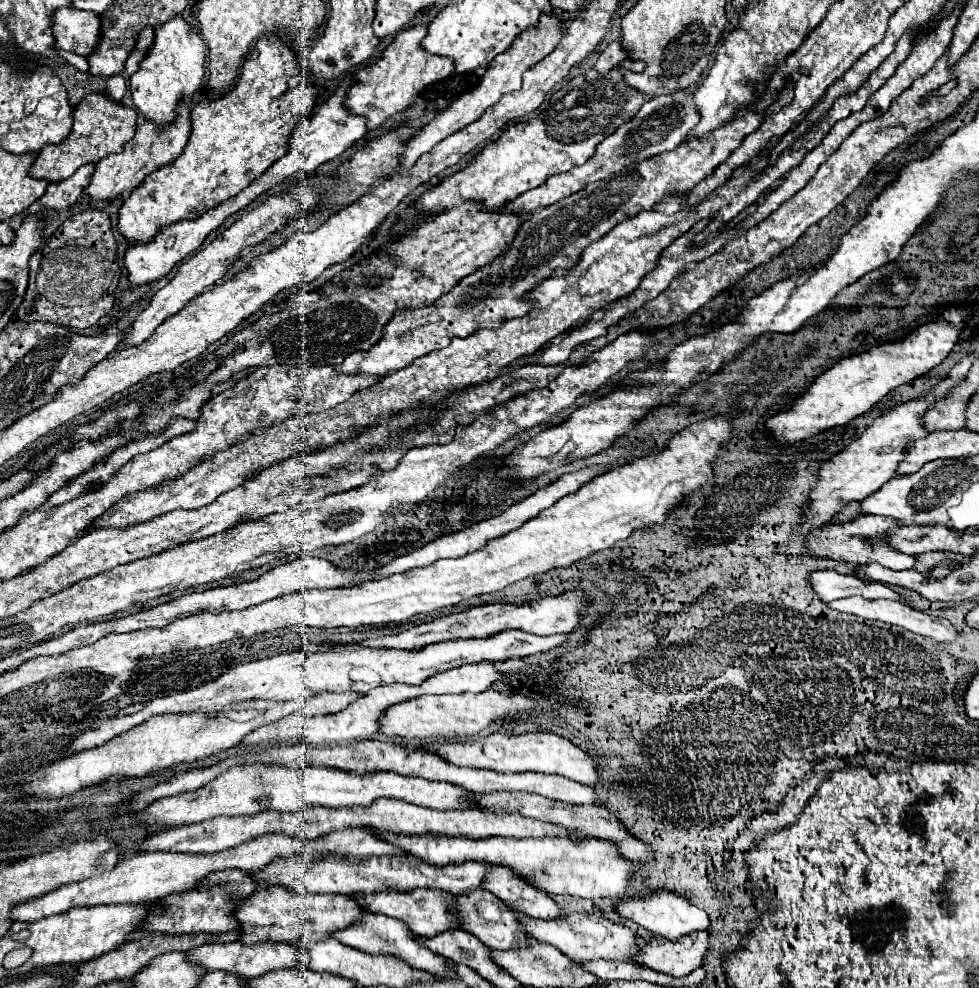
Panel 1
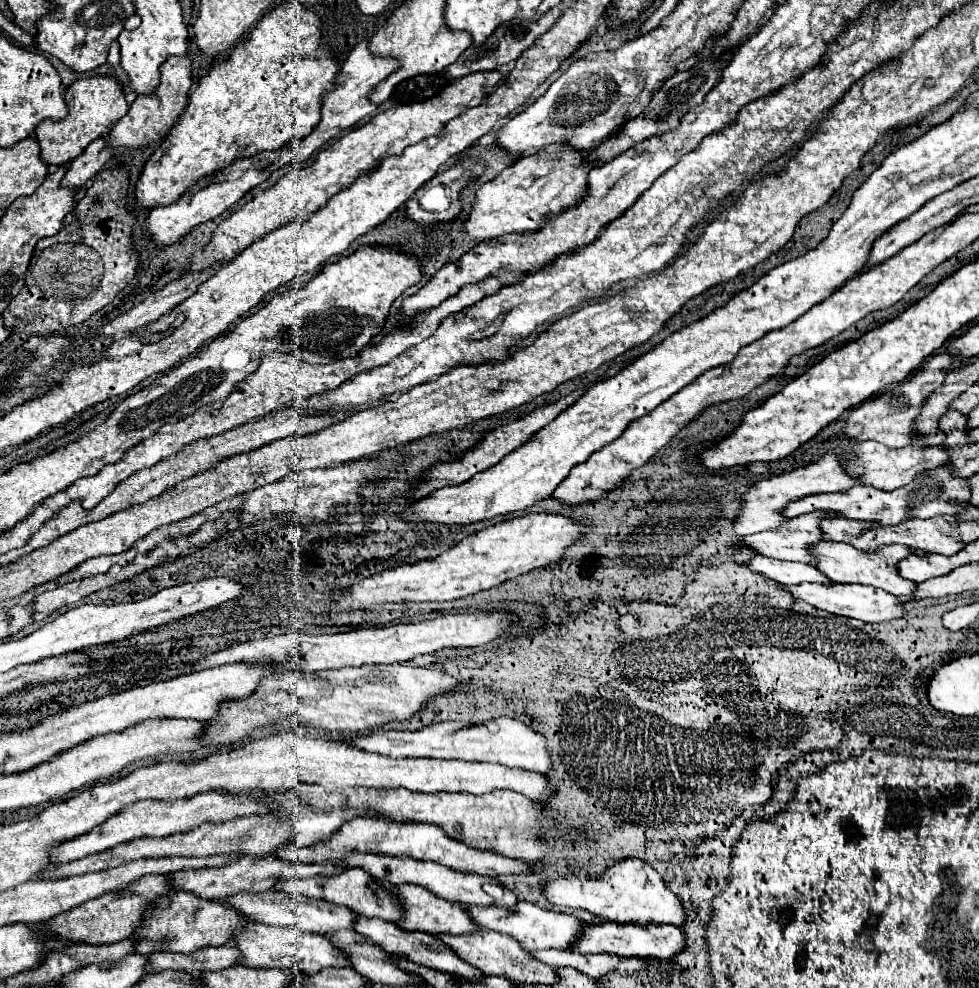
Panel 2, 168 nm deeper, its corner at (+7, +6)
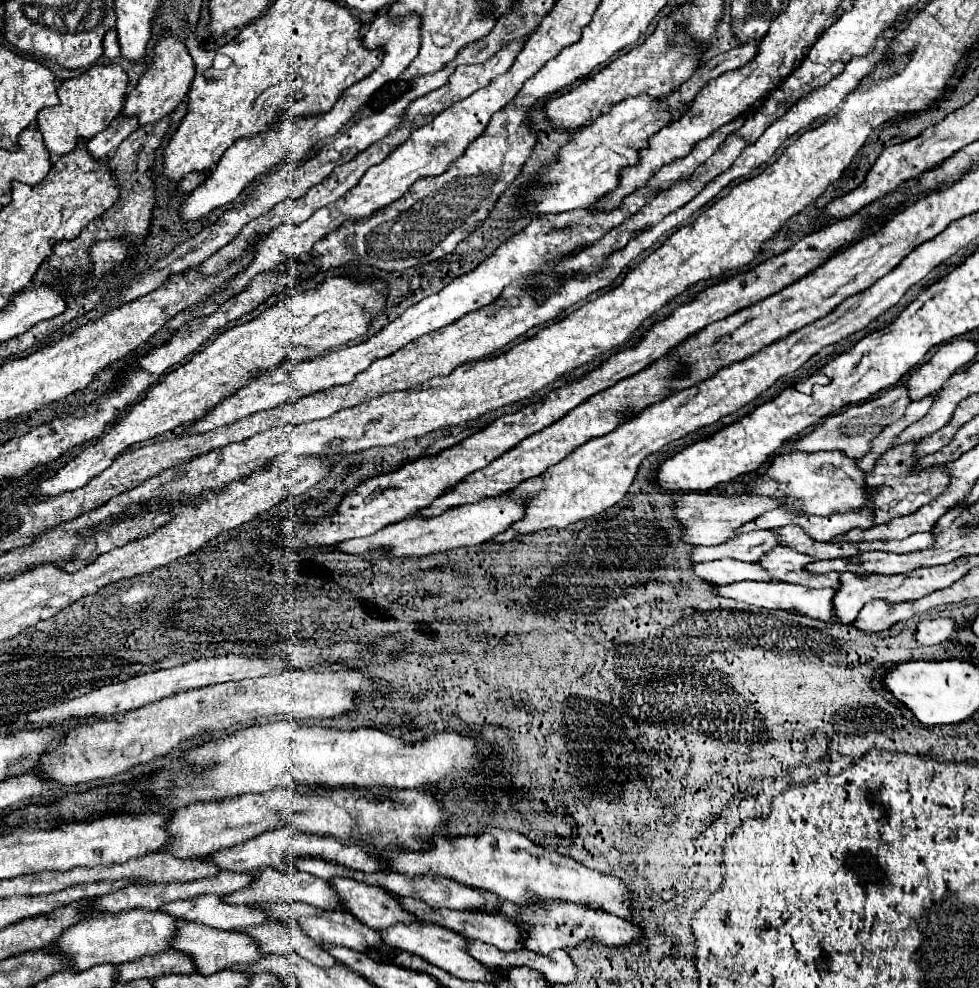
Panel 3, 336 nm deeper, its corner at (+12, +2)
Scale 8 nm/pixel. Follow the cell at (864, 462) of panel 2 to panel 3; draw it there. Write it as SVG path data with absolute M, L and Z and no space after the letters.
M796 450L776 454L762 476L752 480L744 492L766 494L768 498L780 498L784 506L790 506L802 514L836 514L856 510L870 502L870 494L864 488L864 472L840 452L814 452L800 454Z

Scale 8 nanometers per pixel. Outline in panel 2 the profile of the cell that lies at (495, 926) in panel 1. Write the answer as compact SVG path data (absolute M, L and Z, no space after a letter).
M401 884L401 886L391 886L391 890L401 898L405 908L405 918L397 922L397 926L403 930L411 930L411 932L423 930L431 934L469 934L469 930L481 930L479 926L473 926L473 918L465 914L465 906L457 902L445 902L445 898L433 896L433 892L425 890L423 886Z

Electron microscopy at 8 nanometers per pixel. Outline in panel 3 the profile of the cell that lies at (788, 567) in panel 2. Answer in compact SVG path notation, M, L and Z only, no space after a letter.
M724 558L724 560L716 560L716 562L702 562L692 566L694 576L708 582L708 584L732 584L732 582L740 582L740 580L762 580L768 582L768 574L766 570L762 570L756 564L750 562L740 562L740 560L732 560L732 558Z

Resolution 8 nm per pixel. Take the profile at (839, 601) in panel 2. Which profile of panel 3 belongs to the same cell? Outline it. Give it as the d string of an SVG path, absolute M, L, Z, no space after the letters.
M734 582L726 586L716 586L714 592L724 598L732 598L738 602L744 602L754 608L764 608L764 610L792 610L796 608L800 614L818 618L824 622L836 622L836 614L832 608L832 596L834 588L806 588L806 586L794 586L786 582Z

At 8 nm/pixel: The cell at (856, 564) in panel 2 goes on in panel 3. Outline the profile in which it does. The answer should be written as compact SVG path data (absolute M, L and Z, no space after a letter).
M776 546L776 550L770 550L760 558L760 566L768 570L770 580L776 582L788 582L788 584L800 584L810 588L838 588L840 572L828 572L828 574L808 574L804 566L812 562L810 556L800 554L790 548Z

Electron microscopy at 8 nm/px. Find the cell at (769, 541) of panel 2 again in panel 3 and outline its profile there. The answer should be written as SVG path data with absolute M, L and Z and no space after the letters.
M758 530L748 534L738 534L736 538L728 538L720 546L696 546L690 552L692 562L710 562L720 558L734 558L742 562L758 562L762 554L778 546L778 538L772 530Z

